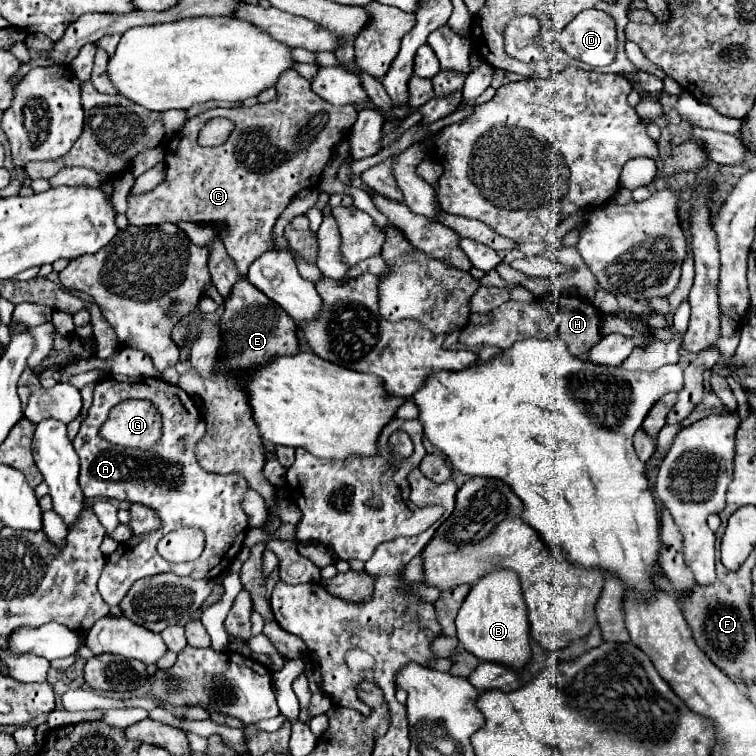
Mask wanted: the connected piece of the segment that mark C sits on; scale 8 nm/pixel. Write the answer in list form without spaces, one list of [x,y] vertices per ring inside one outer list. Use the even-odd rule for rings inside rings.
[[[295,70],[285,72],[277,82],[277,98],[267,104],[255,104],[251,108],[213,108],[207,110],[191,120],[179,130],[175,138],[169,140],[165,148],[165,162],[167,162],[167,176],[161,184],[157,184],[151,192],[131,194],[127,218],[133,226],[157,226],[163,222],[197,222],[197,224],[211,224],[219,222],[223,226],[221,238],[223,244],[237,264],[241,278],[249,270],[249,264],[257,260],[257,256],[277,250],[273,240],[273,226],[281,212],[289,206],[289,202],[301,190],[315,190],[321,182],[323,168],[333,156],[333,150],[339,142],[347,138],[353,124],[357,120],[355,106],[333,106],[327,100],[321,100],[313,90],[309,80],[299,76]],[[215,116],[225,116],[235,122],[235,130],[223,146],[217,148],[203,148],[197,144],[197,134],[203,124]]]

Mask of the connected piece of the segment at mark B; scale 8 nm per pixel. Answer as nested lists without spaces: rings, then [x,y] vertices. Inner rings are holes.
[[[495,570],[471,586],[459,614],[457,638],[467,652],[483,662],[495,662],[513,670],[523,670],[531,662],[531,636],[527,622],[527,606],[519,586],[519,578],[509,570]]]

